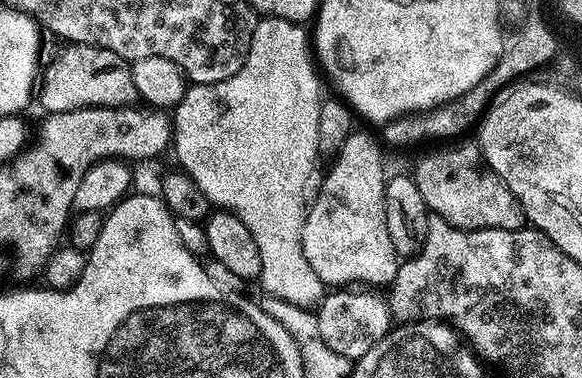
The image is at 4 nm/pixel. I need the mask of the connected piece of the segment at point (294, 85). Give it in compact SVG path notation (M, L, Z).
M276 16L260 19L253 30L249 54L237 74L233 74L216 84L191 84L186 94L181 98L181 102L176 104L173 109L173 153L175 152L176 158L179 159L178 167L189 173L193 182L197 182L197 186L201 186L205 198L209 198L211 205L219 210L234 212L237 218L241 218L241 222L245 222L249 234L253 234L253 242L257 242L257 254L261 256L258 283L263 284L262 291L269 295L276 295L277 298L284 299L285 302L295 303L301 308L310 309L312 306L318 305L325 295L323 280L317 278L317 274L309 266L303 253L303 223L309 207L309 196L306 196L307 183L311 180L315 159L320 159L321 156L317 142L317 114L319 113L321 95L319 96L320 73L317 71L317 64L313 59L313 44L309 39L308 29L306 32L303 28L306 27L302 23L294 20L282 20Z

